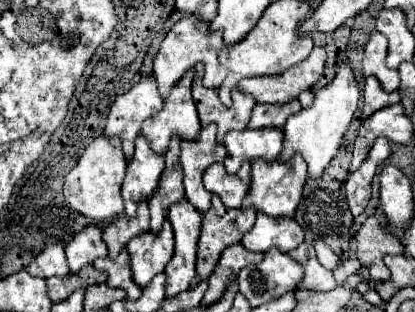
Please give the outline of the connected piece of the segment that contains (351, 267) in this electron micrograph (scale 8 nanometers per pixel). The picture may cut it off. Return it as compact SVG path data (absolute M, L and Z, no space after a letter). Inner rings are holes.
M355 257L345 259L345 261L341 261L341 263L339 263L339 267L333 271L335 281L337 281L337 283L343 283L343 281L345 281L349 275L359 273L359 269L361 269L361 263L359 263Z

